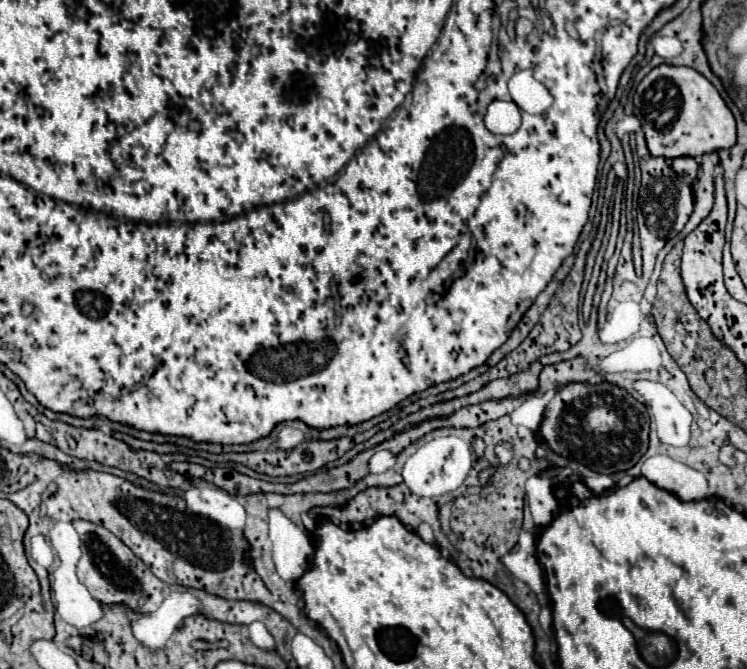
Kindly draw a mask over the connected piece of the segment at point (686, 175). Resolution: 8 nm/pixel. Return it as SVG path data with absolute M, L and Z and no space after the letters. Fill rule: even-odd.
M677 157L673 159L671 167L675 169L675 173L679 173L679 177L683 177L683 181L687 181L689 185L697 179L697 171L699 171L699 163L693 157Z

